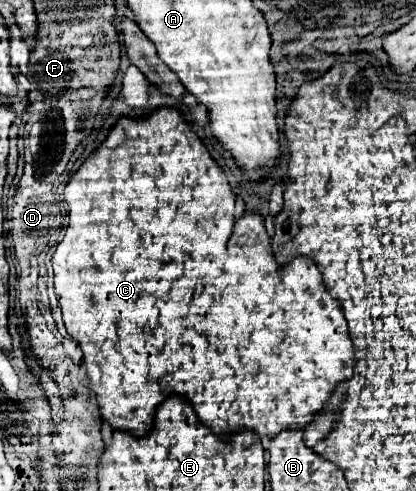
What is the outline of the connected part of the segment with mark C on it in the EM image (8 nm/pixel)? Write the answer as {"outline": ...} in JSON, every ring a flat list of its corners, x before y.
{"outline":[[160,107,140,119,122,115,116,121,116,125,108,131,108,137,102,141,102,145,90,153,90,157,80,165,80,169,66,183,64,199,70,205,68,211,70,223,52,259,54,287,60,301,64,325,68,333,82,347,86,373,90,377,90,389,98,397,100,415,110,423,112,429,130,431,136,437,146,435,152,427,156,407,174,391,190,399,200,421,218,435,228,435,246,427,246,429,254,429,260,437,264,435,274,437,282,429,306,427,312,421,312,415,324,407,324,403,330,397,330,391,340,381,352,377,354,349,348,335,346,319,340,309,340,303,332,299,330,293,326,293,318,265,310,257,294,257,288,265,276,263,264,227,264,217,256,211,244,211,244,215,234,223,234,231,232,231,234,193,228,183,228,177,224,169,210,157,206,145,196,135,196,131,192,131,182,111,174,107]]}

